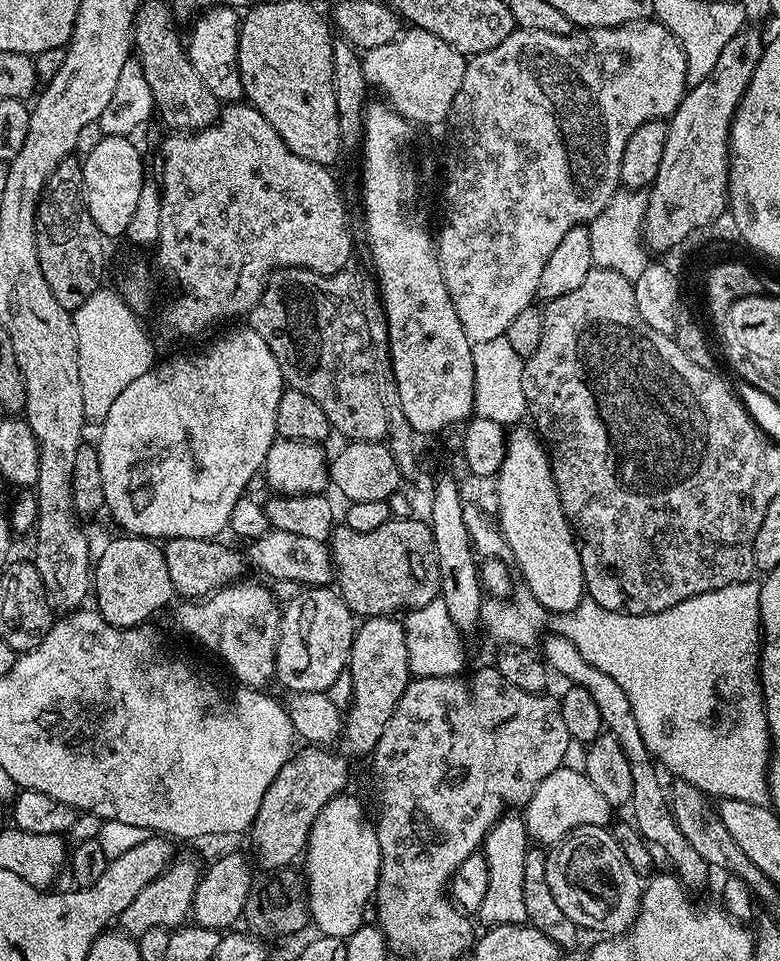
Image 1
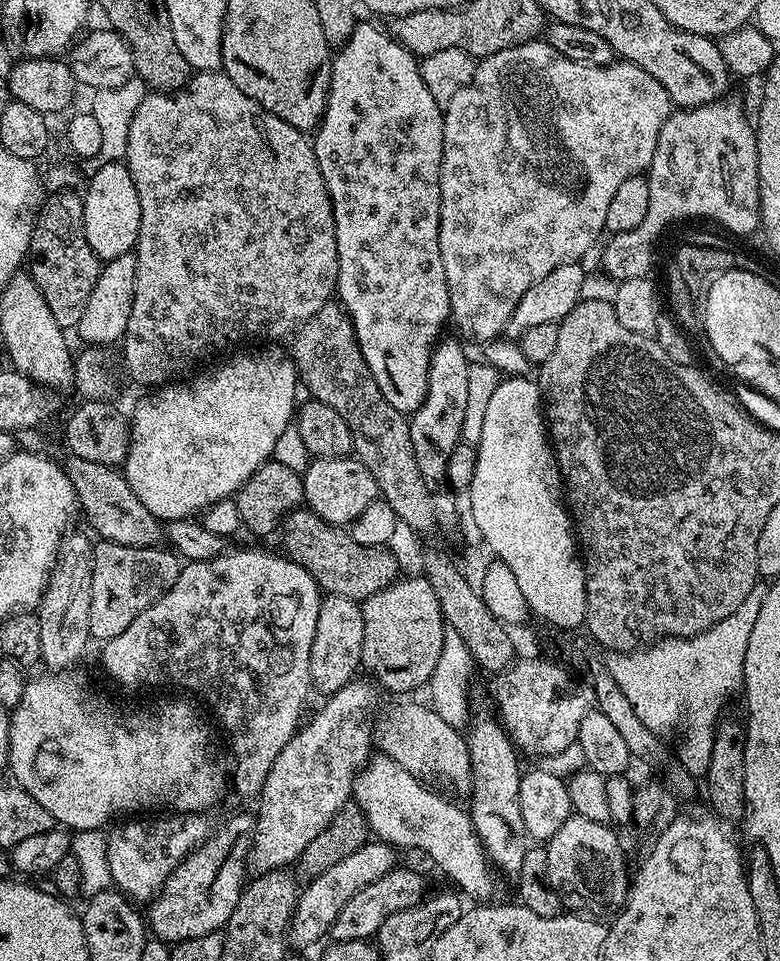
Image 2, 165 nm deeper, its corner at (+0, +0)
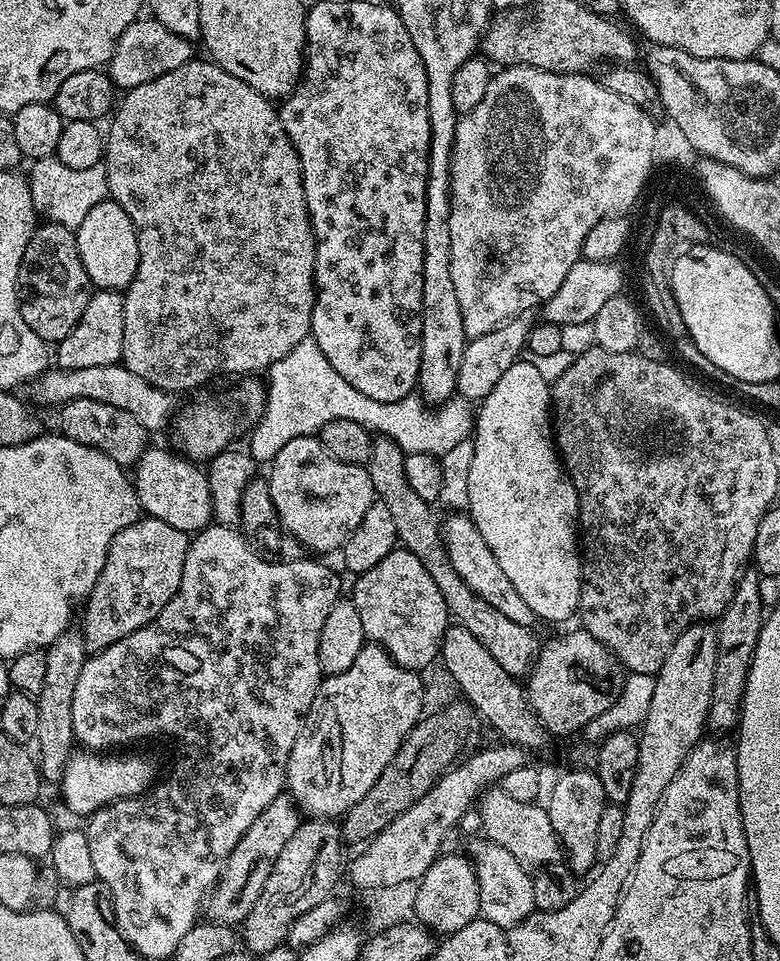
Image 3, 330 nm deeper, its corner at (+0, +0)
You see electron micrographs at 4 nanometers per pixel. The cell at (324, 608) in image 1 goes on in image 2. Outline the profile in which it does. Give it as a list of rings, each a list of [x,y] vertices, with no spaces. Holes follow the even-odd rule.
[[[331,594],[325,595],[318,610],[318,626],[314,630],[314,646],[310,650],[310,678],[315,691],[331,694],[357,679],[362,665],[364,610],[357,601]]]

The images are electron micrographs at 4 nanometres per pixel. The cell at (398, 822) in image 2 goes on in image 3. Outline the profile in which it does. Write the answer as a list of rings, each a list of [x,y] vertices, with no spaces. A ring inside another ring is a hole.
[[[479,839],[470,841],[466,852],[476,869],[480,887],[480,916],[494,922],[494,926],[503,928],[518,926],[527,916],[531,916],[536,911],[532,872],[524,868],[522,862],[514,858],[514,854],[510,854],[493,840]]]

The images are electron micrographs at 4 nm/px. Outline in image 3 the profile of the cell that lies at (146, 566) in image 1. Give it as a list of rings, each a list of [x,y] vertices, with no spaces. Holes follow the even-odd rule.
[[[145,515],[114,534],[110,550],[106,554],[106,566],[96,577],[96,585],[83,605],[84,621],[78,624],[84,636],[85,653],[101,652],[106,646],[114,646],[126,634],[142,630],[174,598],[182,582],[182,566],[186,566],[186,554],[190,543],[189,533],[174,530],[166,522]]]

